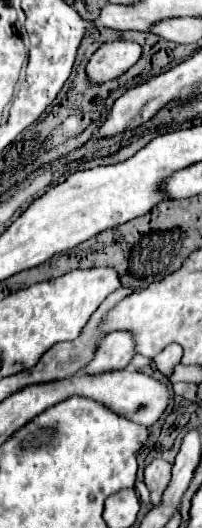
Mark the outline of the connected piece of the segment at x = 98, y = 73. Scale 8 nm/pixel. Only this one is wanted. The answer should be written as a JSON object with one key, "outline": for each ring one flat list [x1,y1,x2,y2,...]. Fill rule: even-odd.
{"outline":[[111,41,101,45,89,59,85,71,91,85,101,85,123,75,141,57,141,45,133,41]]}

